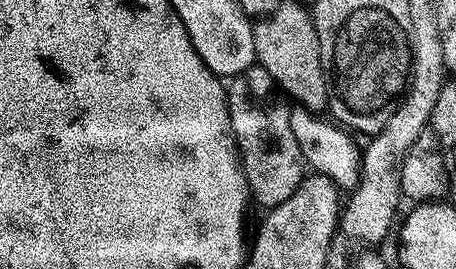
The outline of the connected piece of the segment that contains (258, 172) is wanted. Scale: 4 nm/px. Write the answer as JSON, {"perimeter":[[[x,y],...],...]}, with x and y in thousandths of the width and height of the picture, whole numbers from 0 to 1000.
{"perimeter":[[[564,234],[515,271],[498,301],[496,338],[509,494],[526,550],[526,599],[550,740],[559,755],[564,743],[572,777],[607,773],[627,751],[627,736],[636,736],[636,721],[645,721],[645,706],[654,706],[671,651],[662,558],[636,476],[634,390],[610,353],[605,301]]]}

